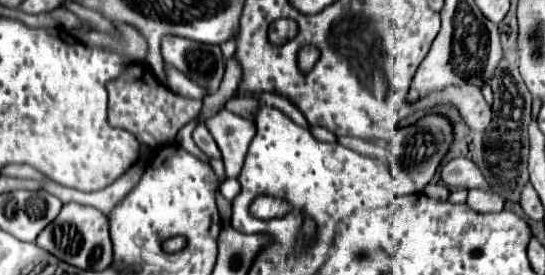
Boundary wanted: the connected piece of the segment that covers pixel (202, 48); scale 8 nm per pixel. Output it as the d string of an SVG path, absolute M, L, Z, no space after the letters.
M163 38L161 52L163 60L199 84L205 96L219 90L225 74L225 58L219 46L199 44L187 38Z

